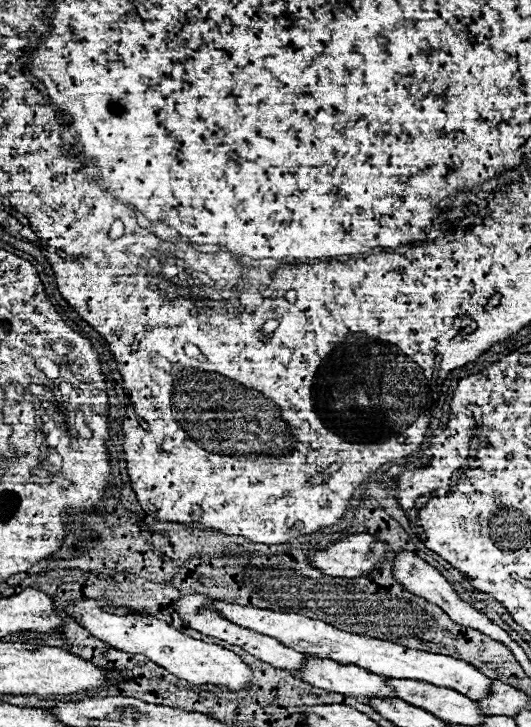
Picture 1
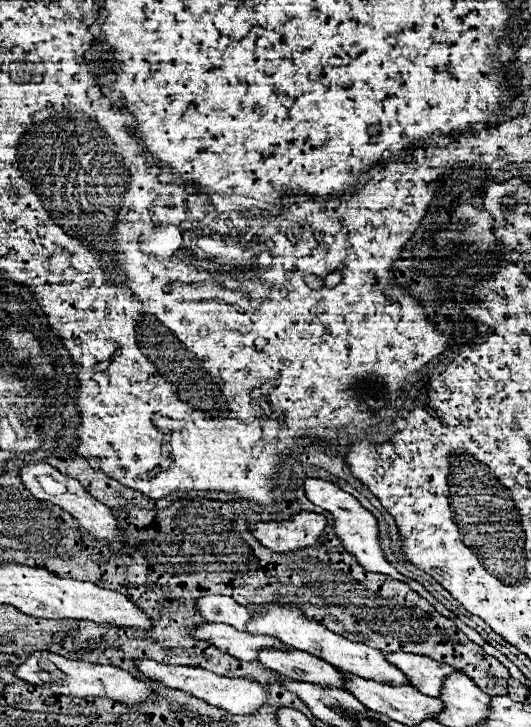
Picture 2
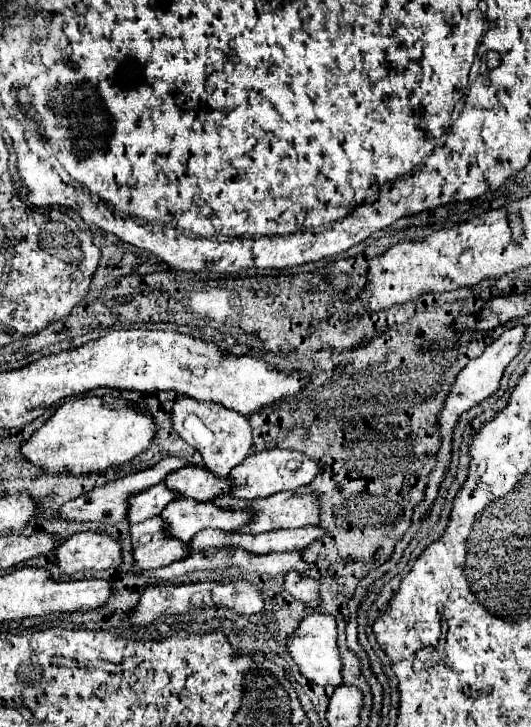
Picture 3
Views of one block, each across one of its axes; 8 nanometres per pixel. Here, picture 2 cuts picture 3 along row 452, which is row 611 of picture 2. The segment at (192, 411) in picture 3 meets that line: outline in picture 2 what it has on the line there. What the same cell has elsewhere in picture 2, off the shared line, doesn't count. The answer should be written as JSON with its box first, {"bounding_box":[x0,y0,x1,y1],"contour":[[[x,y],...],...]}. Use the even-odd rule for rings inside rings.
{"bounding_box":[196,594,252,632],"contour":[[[222,594],[204,596],[198,600],[196,606],[206,622],[228,622],[230,626],[234,626],[240,632],[246,632],[244,626],[248,622],[248,618],[252,616],[248,612],[248,608],[240,606],[230,596],[222,596]]]}

